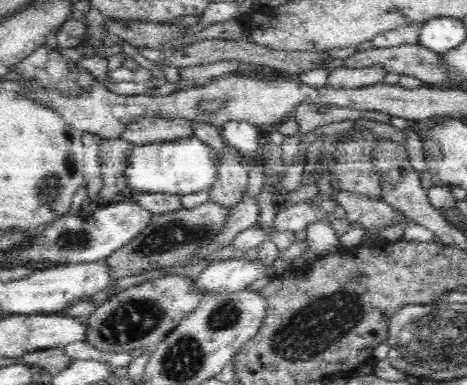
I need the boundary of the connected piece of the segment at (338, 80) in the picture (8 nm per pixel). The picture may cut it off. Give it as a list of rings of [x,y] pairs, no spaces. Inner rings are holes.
[[[380,64],[361,68],[341,66],[328,70],[326,84],[334,89],[360,88],[382,82],[386,74]]]

